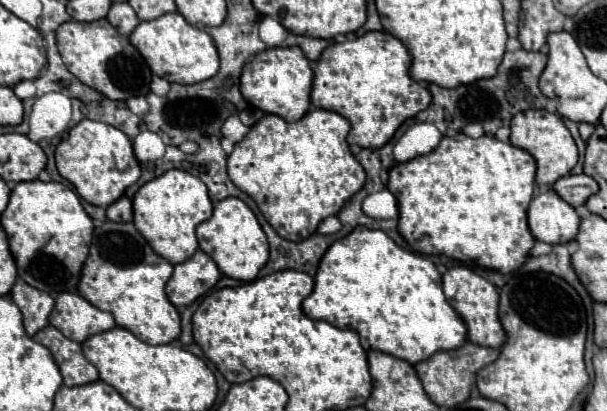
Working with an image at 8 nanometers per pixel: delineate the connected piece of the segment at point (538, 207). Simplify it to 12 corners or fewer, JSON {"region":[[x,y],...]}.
{"region":[[555,189],[533,197],[529,229],[537,241],[567,243],[577,211]]}

